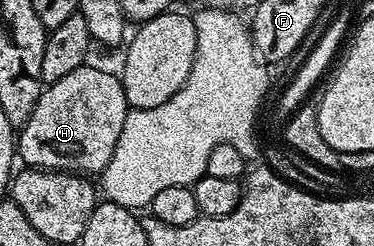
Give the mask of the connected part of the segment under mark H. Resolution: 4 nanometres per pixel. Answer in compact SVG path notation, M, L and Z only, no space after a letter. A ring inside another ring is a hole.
M85 66L70 70L66 78L47 85L23 128L18 132L18 156L30 168L53 172L99 174L110 162L122 122L130 109L119 75L104 68ZM93 172L93 173L92 173Z

